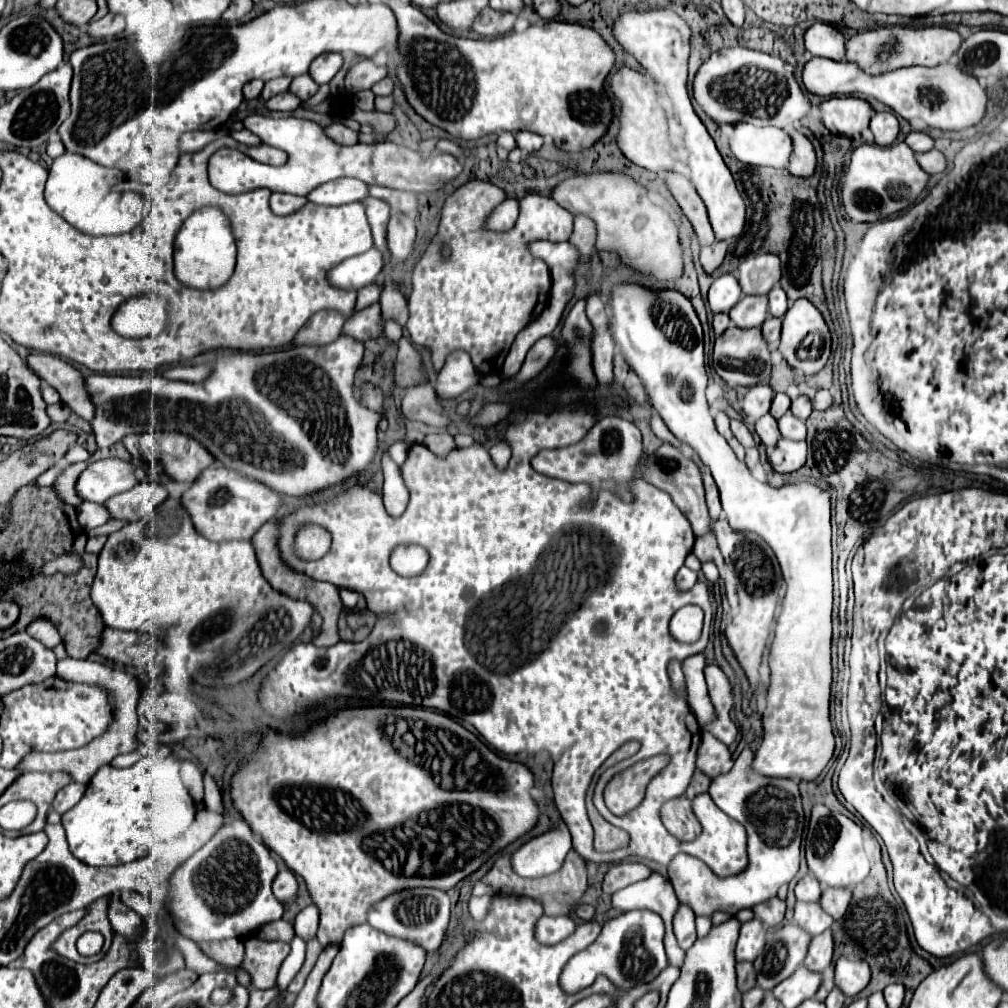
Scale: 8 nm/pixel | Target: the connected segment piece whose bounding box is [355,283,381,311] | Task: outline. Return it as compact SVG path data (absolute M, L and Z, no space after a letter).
M375 283L369 285L369 287L365 287L365 289L361 289L361 293L359 293L359 297L357 297L355 311L361 311L361 309L377 303L377 301L379 301L379 295L381 295L381 289L379 289Z

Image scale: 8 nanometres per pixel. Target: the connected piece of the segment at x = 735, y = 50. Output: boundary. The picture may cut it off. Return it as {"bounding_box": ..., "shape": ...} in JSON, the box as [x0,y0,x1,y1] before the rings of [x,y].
{"bounding_box":[693,47,811,129],"shape":[[[731,47],[713,53],[697,71],[693,93],[703,111],[713,121],[721,123],[749,121],[753,125],[775,125],[783,129],[803,119],[811,107],[793,73],[785,69],[783,59],[745,47]]]}

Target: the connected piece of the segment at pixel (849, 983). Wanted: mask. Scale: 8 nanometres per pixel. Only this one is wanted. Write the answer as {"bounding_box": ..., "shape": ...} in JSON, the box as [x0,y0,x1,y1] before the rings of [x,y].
{"bounding_box":[835,957,871,997],"shape":[[[839,957],[835,963],[835,985],[849,997],[855,997],[867,987],[871,979],[871,969],[863,959]]]}

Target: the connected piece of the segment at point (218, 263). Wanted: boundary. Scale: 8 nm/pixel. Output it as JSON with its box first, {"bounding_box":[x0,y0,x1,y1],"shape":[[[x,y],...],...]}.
{"bounding_box":[173,207,235,289],"shape":[[[219,207],[197,209],[175,237],[173,260],[175,277],[183,285],[195,289],[221,287],[235,269],[235,237],[229,217]]]}

